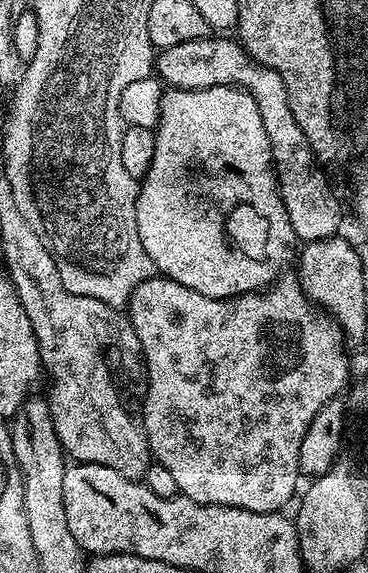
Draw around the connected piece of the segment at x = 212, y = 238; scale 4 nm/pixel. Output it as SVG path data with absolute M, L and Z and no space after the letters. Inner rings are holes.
M213 85L211 89L170 87L163 92L152 163L138 187L136 227L155 270L200 291L200 295L241 297L243 293L257 293L275 280L274 268L289 259L296 238L270 160L270 136L264 131L260 107L249 95L240 95L229 85Z

